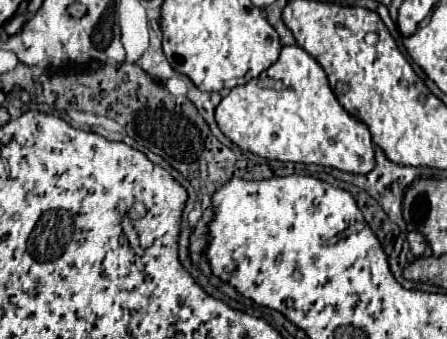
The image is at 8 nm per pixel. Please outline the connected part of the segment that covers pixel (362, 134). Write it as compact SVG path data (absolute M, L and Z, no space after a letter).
M297 44L283 46L279 60L275 64L271 64L265 72L261 72L257 78L249 80L247 84L231 88L229 94L225 94L223 100L219 102L215 110L215 120L219 124L219 130L233 144L267 160L321 164L353 174L367 174L375 166L375 148L371 142L369 128L357 118L353 118L337 102L333 90L329 88L325 70L311 54L307 54Z

